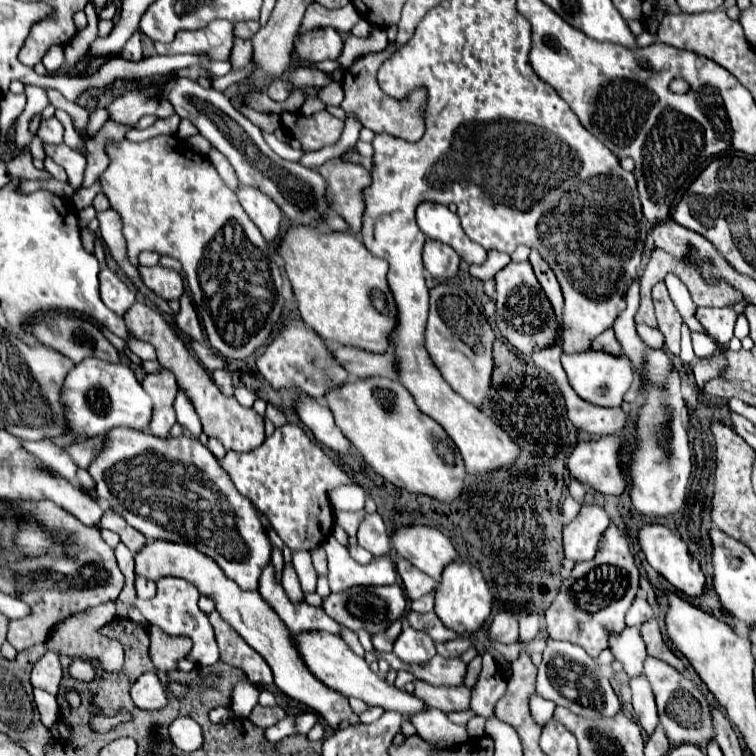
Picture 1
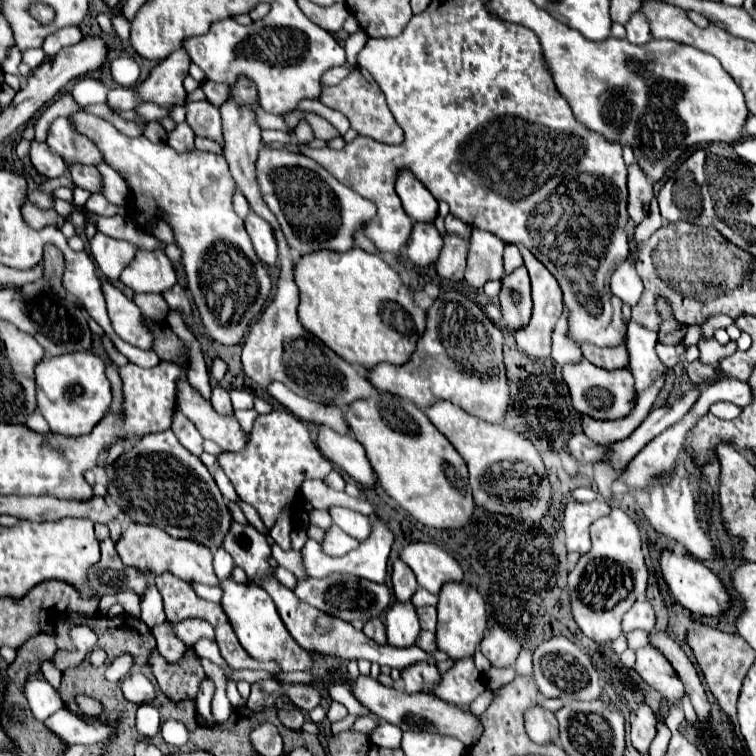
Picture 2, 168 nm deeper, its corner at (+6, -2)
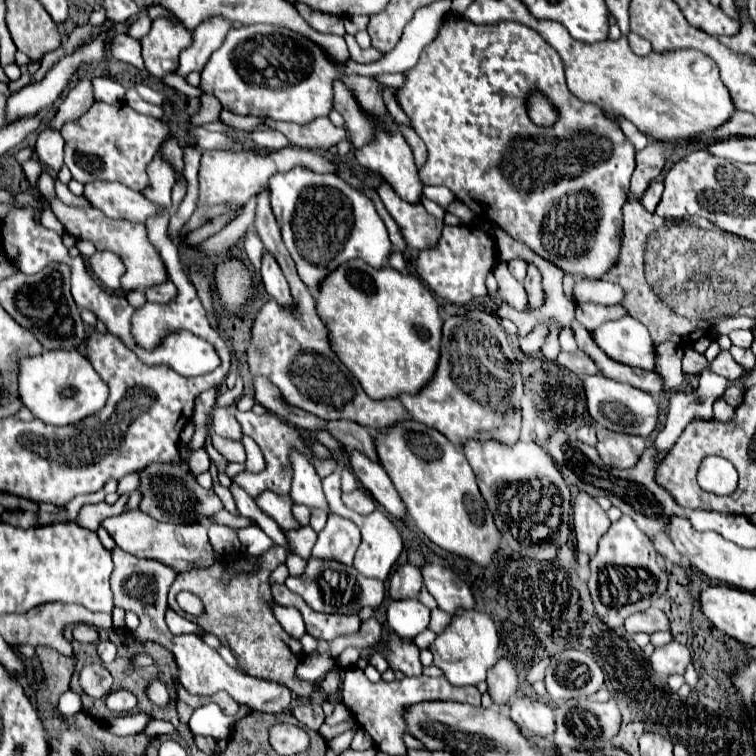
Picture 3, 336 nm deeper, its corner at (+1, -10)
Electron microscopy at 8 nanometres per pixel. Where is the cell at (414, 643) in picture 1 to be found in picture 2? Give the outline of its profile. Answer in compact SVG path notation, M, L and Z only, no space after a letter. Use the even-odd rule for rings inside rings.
M394 602L386 610L386 632L388 632L388 644L392 646L414 646L416 636L420 632L420 622L416 616L414 604L408 602Z

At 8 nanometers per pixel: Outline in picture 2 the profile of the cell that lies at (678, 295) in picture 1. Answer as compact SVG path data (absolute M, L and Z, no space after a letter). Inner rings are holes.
M702 338L702 340L698 342L698 346L700 346L700 360L702 360L704 364L712 364L712 366L718 366L718 362L720 362L722 358L732 356L732 354L736 352L736 342L734 342L734 340L730 340L728 344L720 344L720 342L716 342L714 338L710 338L710 340Z

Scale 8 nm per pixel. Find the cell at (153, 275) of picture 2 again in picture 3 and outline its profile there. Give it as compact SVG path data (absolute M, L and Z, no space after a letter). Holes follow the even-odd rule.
M49 172L41 174L41 178L37 180L37 188L47 198L47 202L51 204L51 208L55 212L55 216L61 220L61 224L65 226L65 230L71 236L75 236L77 240L91 240L97 246L97 250L113 250L117 256L121 256L121 260L125 262L125 268L127 268L127 272L121 278L121 288L125 288L125 290L147 290L151 286L159 286L159 284L163 284L163 282L169 280L167 268L165 268L159 252L149 242L145 224L135 224L135 222L129 222L129 220L111 220L111 218L105 218L105 214L101 214L101 210L97 210L93 206L91 208L65 206L55 196L53 178L51 178Z

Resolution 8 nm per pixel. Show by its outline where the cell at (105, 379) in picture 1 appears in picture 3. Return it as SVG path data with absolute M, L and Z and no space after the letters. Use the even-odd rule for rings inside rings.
M53 350L19 360L19 394L35 418L51 426L69 426L97 414L109 398L109 386L79 350Z

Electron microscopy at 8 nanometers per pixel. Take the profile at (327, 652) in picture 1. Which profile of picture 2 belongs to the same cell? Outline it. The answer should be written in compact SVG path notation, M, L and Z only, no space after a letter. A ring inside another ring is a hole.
M370 676L356 678L354 696L366 708L370 708L372 714L376 714L378 718L382 718L390 724L400 726L404 732L430 732L430 734L440 734L440 736L452 736L452 738L458 738L464 746L474 746L484 732L480 718L476 718L472 712L468 712L456 704L450 704L434 694L424 694L424 692L406 694L392 686L382 686L378 680L374 680Z

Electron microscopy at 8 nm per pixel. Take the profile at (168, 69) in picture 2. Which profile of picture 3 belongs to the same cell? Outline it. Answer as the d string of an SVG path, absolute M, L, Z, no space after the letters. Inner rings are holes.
M211 18L211 20L203 22L201 26L197 26L193 30L193 44L189 48L185 48L179 56L177 74L185 78L193 70L203 70L205 62L209 60L213 50L217 50L221 46L221 42L225 40L225 34L229 30L231 30L231 24L221 18Z

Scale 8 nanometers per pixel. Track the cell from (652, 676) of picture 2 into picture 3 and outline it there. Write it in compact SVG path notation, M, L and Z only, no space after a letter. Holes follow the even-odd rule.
M669 642L665 646L655 648L651 668L653 672L663 674L663 676L673 676L673 674L683 676L689 662L691 662L689 648L679 642Z

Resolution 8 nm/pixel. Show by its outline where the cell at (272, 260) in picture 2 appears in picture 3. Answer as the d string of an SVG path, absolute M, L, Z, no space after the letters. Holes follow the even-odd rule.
M265 252L263 262L261 262L261 278L265 284L265 290L271 298L275 298L281 306L291 306L291 294L289 294L289 284L285 276L281 274L281 268L277 266L277 260L273 254Z

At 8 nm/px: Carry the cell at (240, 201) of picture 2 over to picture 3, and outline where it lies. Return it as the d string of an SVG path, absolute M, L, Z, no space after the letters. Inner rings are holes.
M249 228L249 230L245 232L243 248L245 248L245 254L247 254L251 266L255 268L255 278L261 280L261 276L259 276L259 266L261 266L261 254L265 252L265 248L261 246L261 238L257 238L257 232L255 232L253 228Z

